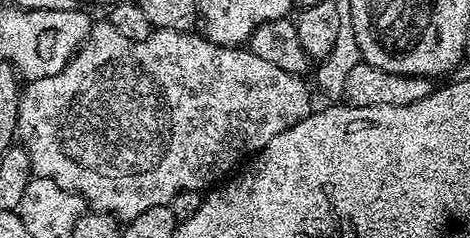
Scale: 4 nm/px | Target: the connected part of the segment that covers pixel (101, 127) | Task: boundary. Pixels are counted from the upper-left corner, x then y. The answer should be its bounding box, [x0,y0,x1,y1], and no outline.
[16,21,311,221]

